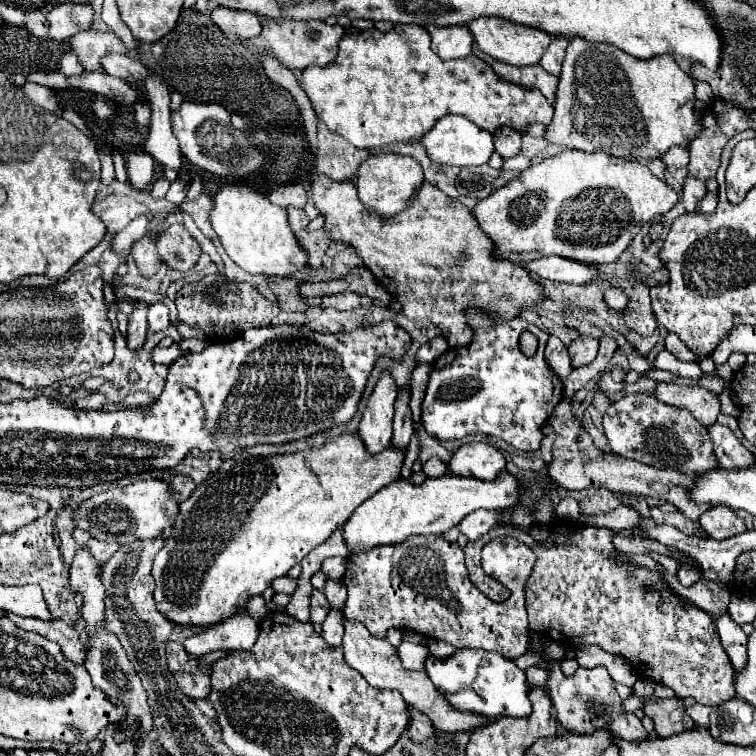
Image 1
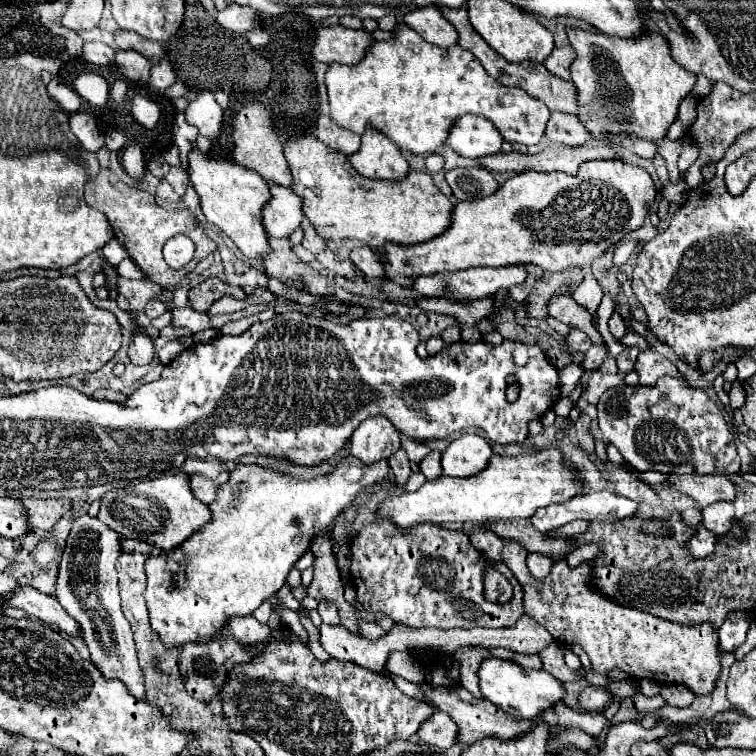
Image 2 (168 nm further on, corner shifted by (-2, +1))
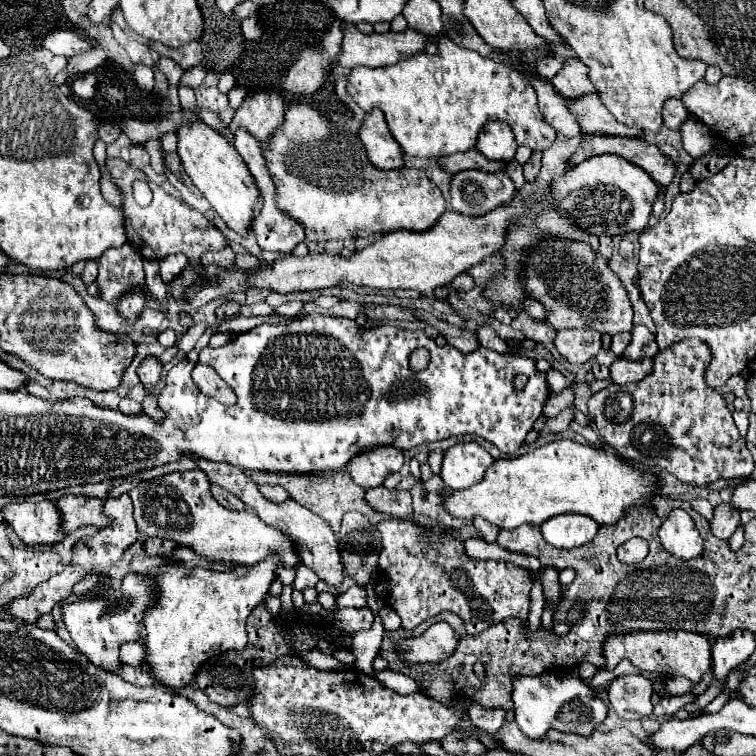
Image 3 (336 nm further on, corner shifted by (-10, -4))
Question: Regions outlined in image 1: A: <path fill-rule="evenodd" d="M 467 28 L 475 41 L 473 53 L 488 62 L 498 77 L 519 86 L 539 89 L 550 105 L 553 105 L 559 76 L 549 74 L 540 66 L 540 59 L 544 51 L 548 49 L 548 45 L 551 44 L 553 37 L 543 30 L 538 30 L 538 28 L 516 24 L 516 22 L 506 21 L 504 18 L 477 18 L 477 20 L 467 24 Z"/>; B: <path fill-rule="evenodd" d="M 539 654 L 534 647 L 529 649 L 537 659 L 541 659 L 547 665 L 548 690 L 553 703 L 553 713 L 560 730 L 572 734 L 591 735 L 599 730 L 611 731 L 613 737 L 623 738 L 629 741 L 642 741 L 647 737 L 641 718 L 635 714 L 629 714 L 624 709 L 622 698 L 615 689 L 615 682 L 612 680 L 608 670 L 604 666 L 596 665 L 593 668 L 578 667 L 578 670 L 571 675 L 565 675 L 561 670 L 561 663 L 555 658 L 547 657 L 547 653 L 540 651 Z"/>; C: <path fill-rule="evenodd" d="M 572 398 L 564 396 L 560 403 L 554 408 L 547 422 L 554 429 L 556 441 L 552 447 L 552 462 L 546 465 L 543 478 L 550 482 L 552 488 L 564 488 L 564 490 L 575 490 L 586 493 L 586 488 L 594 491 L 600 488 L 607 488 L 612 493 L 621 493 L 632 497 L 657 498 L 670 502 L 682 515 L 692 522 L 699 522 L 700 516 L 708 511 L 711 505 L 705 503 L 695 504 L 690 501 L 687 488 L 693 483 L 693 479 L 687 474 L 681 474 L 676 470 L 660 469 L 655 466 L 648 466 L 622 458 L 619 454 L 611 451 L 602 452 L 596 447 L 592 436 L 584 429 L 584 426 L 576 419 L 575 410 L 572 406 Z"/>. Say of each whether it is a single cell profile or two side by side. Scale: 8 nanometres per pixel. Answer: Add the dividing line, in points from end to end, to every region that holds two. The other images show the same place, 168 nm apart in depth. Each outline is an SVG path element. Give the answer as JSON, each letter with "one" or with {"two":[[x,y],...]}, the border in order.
{"A":{"two":[[475,44],[480,50],[498,61],[519,66],[539,63]]},"B":"one","C":"one"}

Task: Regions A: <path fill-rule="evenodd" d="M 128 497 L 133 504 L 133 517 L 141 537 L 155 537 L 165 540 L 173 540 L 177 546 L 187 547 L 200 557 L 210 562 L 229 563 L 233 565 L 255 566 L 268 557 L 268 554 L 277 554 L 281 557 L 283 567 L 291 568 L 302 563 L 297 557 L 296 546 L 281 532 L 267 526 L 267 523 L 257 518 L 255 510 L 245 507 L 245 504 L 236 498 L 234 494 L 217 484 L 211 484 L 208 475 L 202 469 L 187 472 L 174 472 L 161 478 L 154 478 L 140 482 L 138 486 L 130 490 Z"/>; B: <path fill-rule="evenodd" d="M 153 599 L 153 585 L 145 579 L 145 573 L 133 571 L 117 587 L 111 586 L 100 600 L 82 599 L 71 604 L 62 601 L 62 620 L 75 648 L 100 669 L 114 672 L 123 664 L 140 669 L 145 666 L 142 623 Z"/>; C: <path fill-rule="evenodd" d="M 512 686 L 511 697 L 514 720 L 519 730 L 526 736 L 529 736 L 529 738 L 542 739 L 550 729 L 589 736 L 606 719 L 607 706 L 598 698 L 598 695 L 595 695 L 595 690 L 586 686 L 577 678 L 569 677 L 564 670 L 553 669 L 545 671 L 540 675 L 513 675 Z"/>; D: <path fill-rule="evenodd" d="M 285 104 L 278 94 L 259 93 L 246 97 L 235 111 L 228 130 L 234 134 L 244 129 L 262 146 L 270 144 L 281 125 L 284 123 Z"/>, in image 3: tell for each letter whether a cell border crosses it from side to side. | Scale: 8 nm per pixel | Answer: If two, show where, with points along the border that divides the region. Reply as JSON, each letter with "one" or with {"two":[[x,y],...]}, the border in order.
{"A":{"two":[[212,484],[210,486],[211,495],[221,505],[229,509],[241,510],[245,508]]},"B":{"two":[[140,641],[124,642],[119,647],[118,658],[121,664]]},"C":"one","D":"one"}

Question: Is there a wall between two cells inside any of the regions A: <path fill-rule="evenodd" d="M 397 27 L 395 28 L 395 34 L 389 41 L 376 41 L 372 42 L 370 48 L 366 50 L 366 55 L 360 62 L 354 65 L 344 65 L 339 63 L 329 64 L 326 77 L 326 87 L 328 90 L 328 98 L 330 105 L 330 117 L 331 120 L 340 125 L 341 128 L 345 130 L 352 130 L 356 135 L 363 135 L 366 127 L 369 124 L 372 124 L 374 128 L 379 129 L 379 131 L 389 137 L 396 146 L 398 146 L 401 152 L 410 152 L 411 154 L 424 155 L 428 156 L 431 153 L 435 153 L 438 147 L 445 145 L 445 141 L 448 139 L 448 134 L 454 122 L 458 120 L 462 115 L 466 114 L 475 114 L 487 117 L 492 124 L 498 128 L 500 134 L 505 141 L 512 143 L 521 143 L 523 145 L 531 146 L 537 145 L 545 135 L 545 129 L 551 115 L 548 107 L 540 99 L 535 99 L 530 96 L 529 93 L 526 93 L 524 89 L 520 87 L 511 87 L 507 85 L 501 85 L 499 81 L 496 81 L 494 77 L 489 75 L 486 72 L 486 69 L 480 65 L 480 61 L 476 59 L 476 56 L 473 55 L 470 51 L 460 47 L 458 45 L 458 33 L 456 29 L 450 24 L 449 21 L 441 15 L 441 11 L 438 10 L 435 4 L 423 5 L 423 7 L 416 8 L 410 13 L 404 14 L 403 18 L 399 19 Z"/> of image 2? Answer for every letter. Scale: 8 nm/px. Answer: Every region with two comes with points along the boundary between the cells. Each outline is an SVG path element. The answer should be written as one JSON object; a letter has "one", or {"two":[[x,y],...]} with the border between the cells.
{"A":{"two":[[400,22],[407,24],[437,46],[445,48],[451,44],[457,45]]}}

